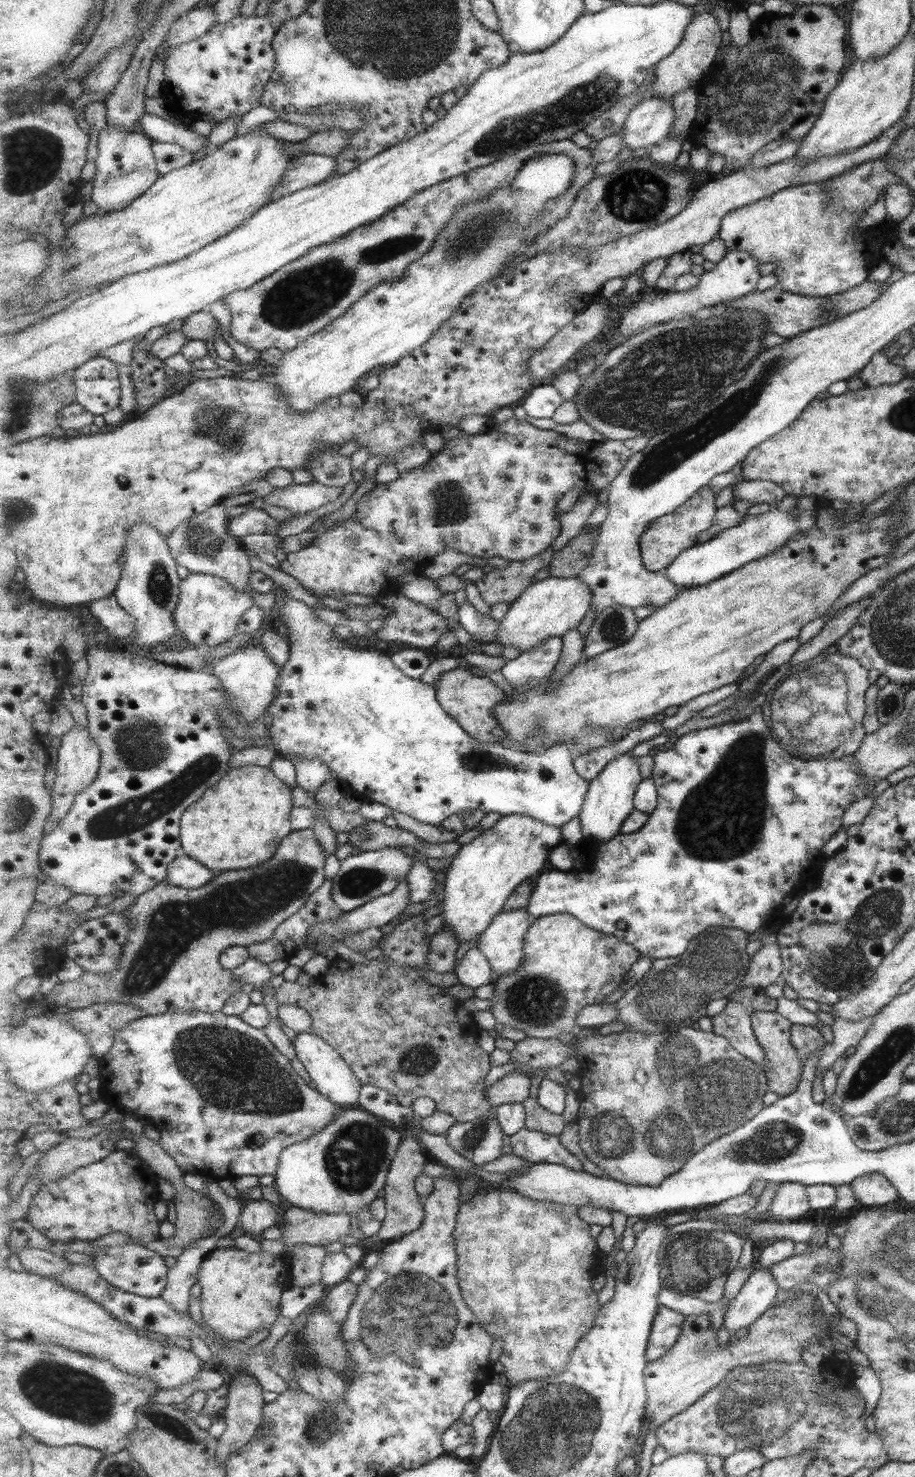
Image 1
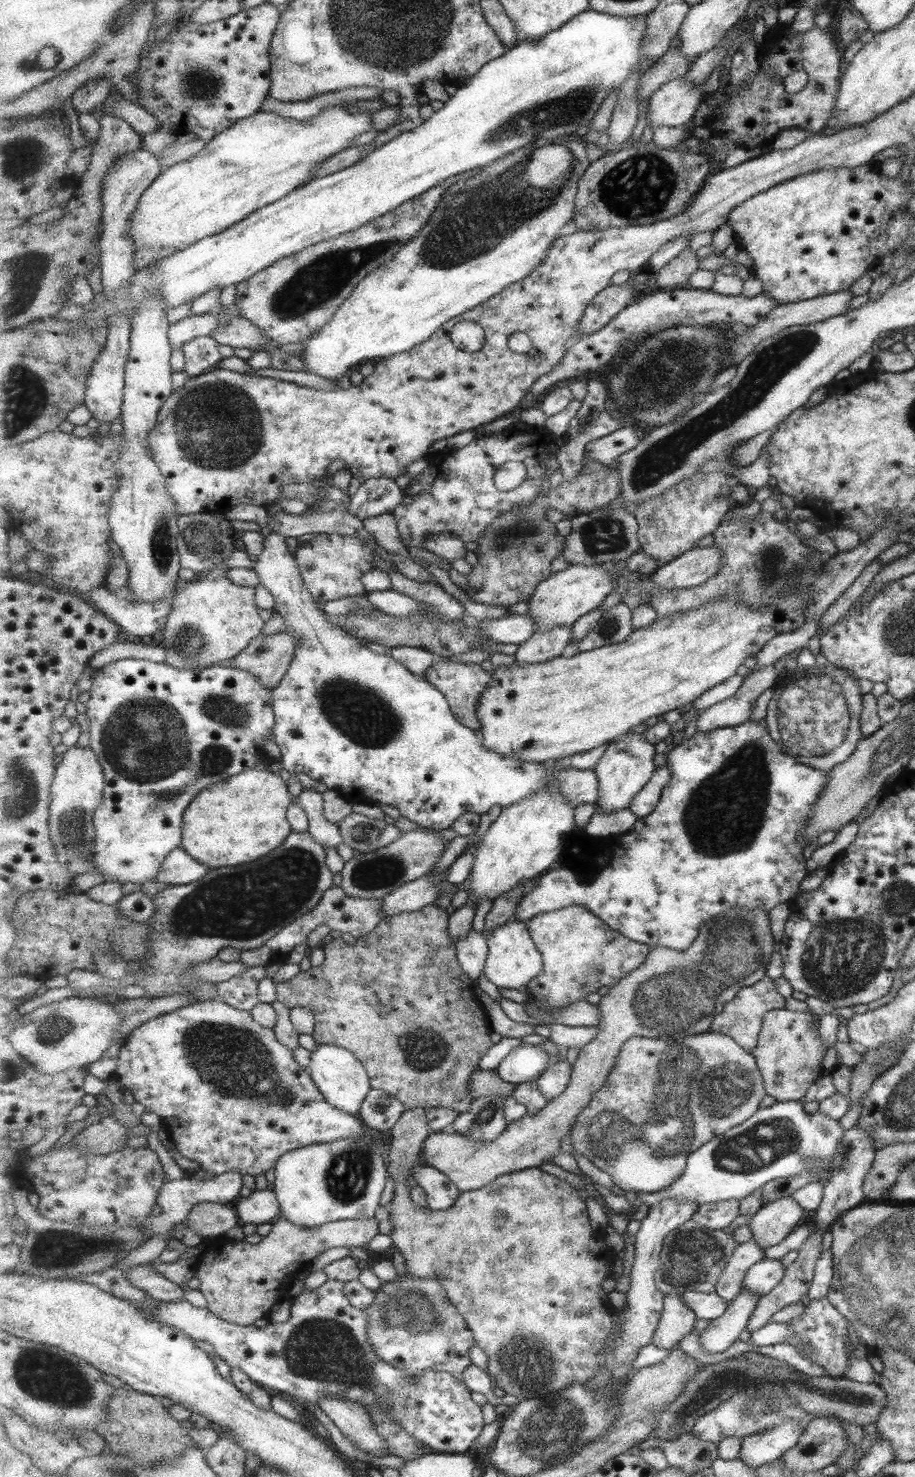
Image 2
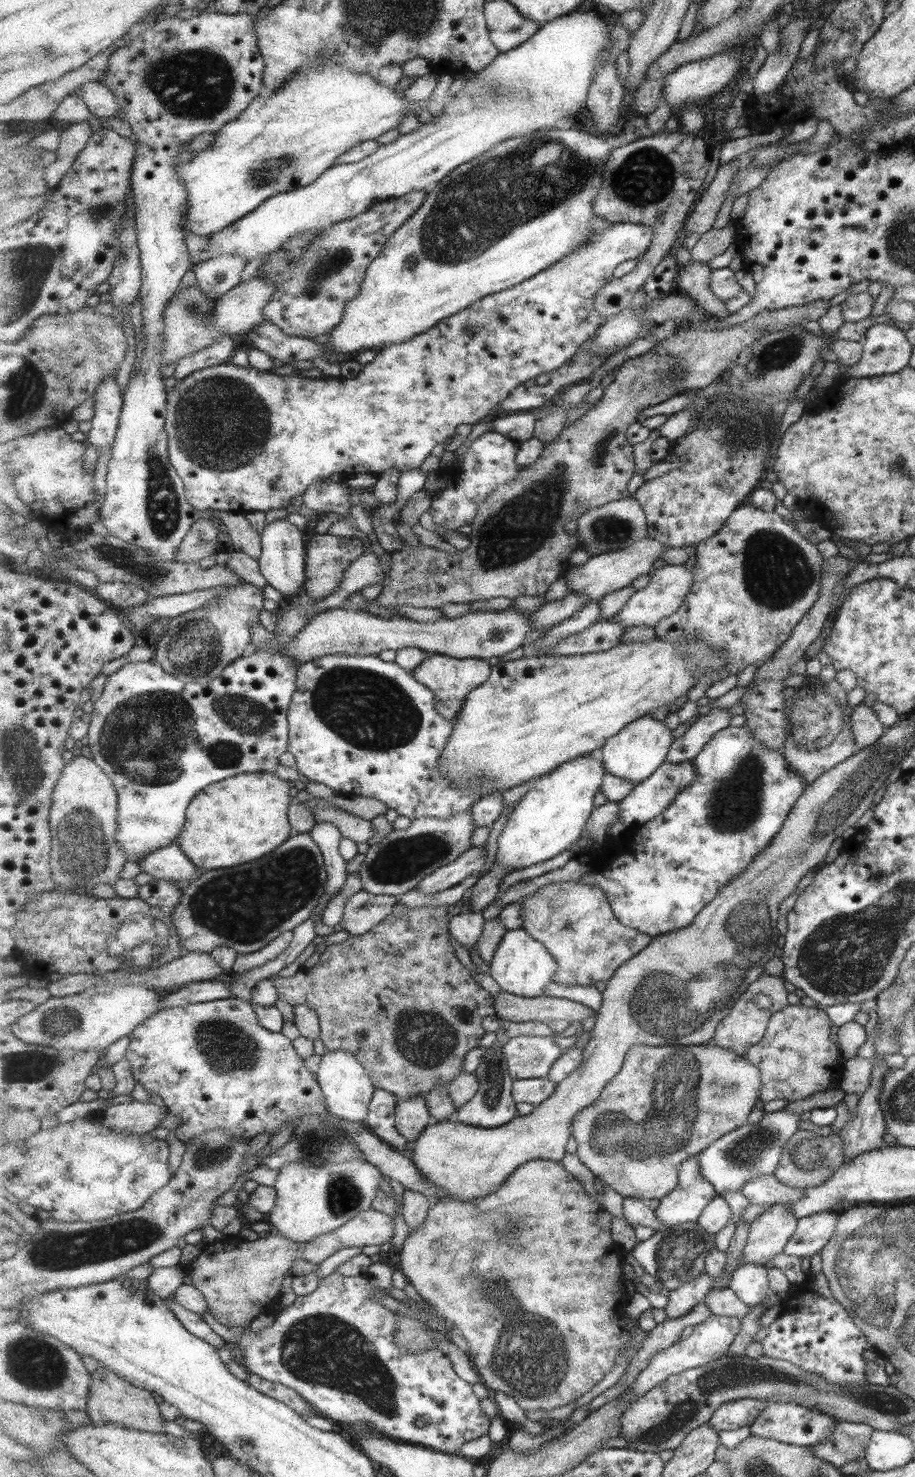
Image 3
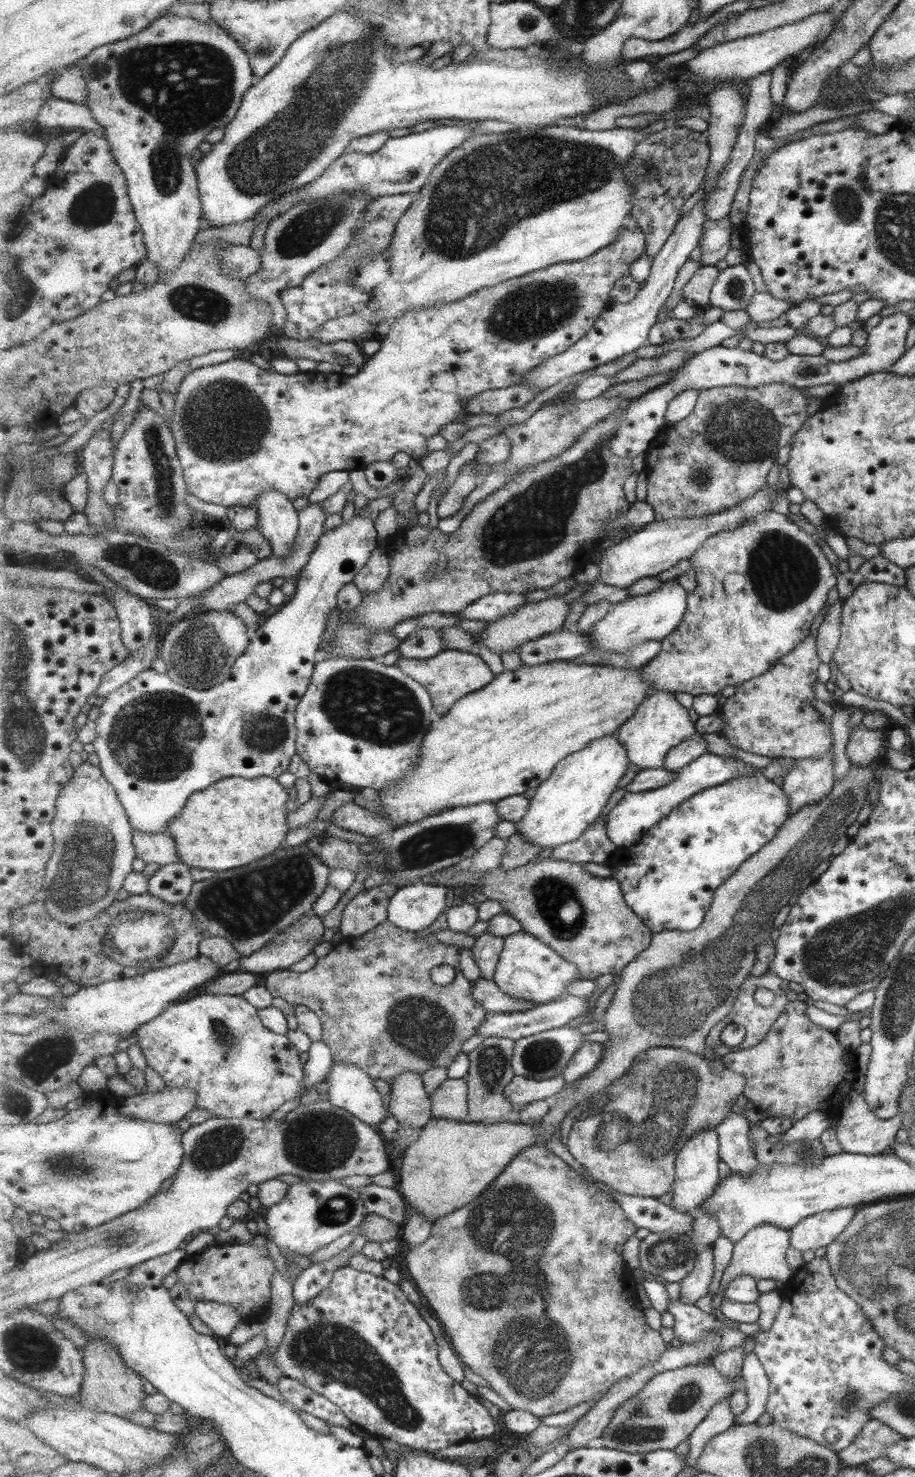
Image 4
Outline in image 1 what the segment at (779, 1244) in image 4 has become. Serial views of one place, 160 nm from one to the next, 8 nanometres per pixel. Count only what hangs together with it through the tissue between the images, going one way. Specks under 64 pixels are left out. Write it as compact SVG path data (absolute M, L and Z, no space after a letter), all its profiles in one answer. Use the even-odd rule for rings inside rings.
M796 1182L778 1184L777 1197L771 1206L775 1221L797 1221L810 1209L805 1194L806 1186Z

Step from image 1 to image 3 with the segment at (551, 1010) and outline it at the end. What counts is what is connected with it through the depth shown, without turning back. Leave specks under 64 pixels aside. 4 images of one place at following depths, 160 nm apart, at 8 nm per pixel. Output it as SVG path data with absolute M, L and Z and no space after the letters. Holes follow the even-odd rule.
M580 881L554 882L535 894L521 900L524 904L524 929L533 935L556 958L559 968L553 976L553 982L565 986L594 985L595 982L608 983L617 970L628 960L635 958L643 952L654 938L642 934L634 928L629 928L617 920L612 904L607 900L607 895L600 889Z

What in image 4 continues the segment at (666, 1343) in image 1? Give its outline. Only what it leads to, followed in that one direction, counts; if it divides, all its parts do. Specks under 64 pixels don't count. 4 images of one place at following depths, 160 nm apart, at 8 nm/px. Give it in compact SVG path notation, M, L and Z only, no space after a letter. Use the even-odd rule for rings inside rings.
M712 1247L699 1251L694 1269L680 1283L679 1299L681 1302L695 1305L709 1292L715 1274L715 1260Z

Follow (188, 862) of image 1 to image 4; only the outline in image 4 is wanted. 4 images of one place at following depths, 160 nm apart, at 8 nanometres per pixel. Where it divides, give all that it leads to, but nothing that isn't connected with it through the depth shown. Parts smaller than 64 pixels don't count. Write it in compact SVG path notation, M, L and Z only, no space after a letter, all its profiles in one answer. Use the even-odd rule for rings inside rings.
M135 830L134 845L138 858L145 864L157 864L161 868L179 863L181 860L177 841L168 832L155 833Z

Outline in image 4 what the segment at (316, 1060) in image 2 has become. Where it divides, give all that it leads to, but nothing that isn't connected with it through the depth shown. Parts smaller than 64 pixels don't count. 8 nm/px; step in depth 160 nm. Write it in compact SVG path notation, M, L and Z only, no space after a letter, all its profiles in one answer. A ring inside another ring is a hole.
M335 1063L329 1078L327 1098L339 1109L359 1117L372 1127L378 1127L389 1114L389 1101L381 1095L376 1082L357 1066Z

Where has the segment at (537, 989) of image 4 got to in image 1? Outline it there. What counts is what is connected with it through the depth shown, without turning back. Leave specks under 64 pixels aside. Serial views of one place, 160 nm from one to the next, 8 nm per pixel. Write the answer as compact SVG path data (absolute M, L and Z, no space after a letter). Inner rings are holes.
M528 908L503 911L480 938L477 946L490 960L494 980L516 973L524 960L526 934L532 928L533 916Z

